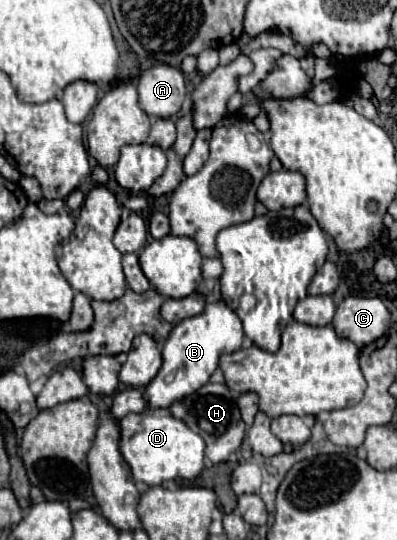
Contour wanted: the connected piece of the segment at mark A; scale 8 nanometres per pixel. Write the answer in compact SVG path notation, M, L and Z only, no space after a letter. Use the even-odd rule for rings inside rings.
M155 65L139 77L139 105L151 117L169 119L183 107L187 89L181 69Z

